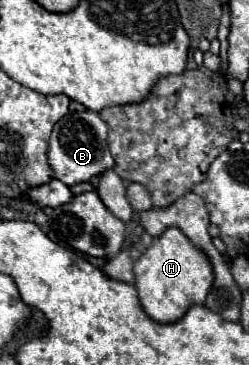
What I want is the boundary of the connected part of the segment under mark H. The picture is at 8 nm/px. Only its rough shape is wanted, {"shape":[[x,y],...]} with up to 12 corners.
{"shape":[[167,228],[133,266],[147,316],[203,304],[209,258]]}

